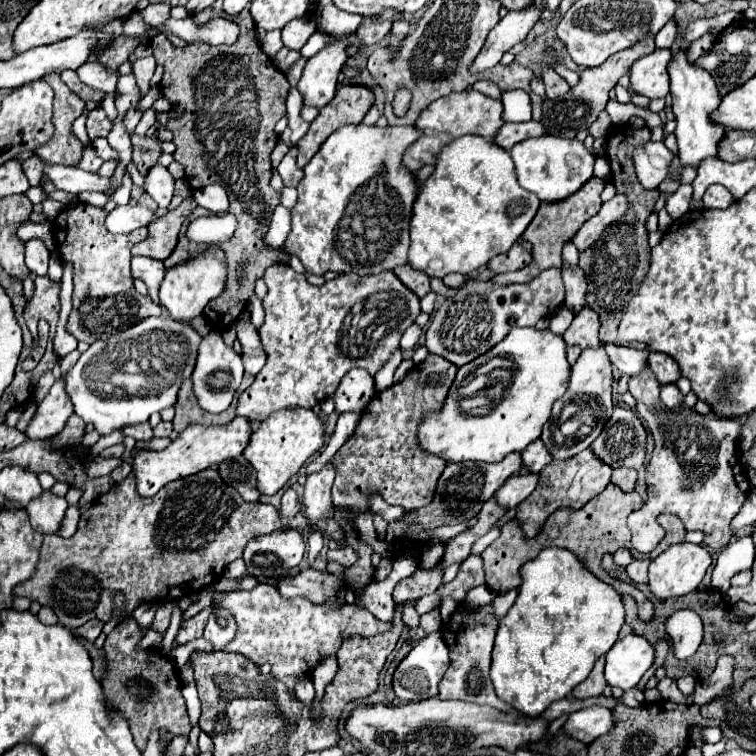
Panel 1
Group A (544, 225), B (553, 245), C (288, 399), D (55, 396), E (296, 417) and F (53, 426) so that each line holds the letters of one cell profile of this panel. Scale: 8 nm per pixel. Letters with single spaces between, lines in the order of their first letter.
A B
C
D F
E

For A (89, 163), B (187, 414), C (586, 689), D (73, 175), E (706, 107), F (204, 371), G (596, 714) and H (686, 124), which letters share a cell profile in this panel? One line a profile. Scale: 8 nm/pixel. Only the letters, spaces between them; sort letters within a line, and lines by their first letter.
A
B
C
D
E H
F
G

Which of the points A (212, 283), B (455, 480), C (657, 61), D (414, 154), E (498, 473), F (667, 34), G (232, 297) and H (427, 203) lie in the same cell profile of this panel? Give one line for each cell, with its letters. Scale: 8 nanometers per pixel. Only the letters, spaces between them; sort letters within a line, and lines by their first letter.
A
B E
C
D
F
G
H

